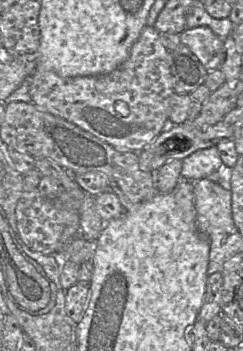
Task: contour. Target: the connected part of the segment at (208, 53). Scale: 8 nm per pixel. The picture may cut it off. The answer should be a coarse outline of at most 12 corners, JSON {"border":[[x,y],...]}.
{"border":[[207,26],[179,35],[207,71],[218,69],[223,39]]}

